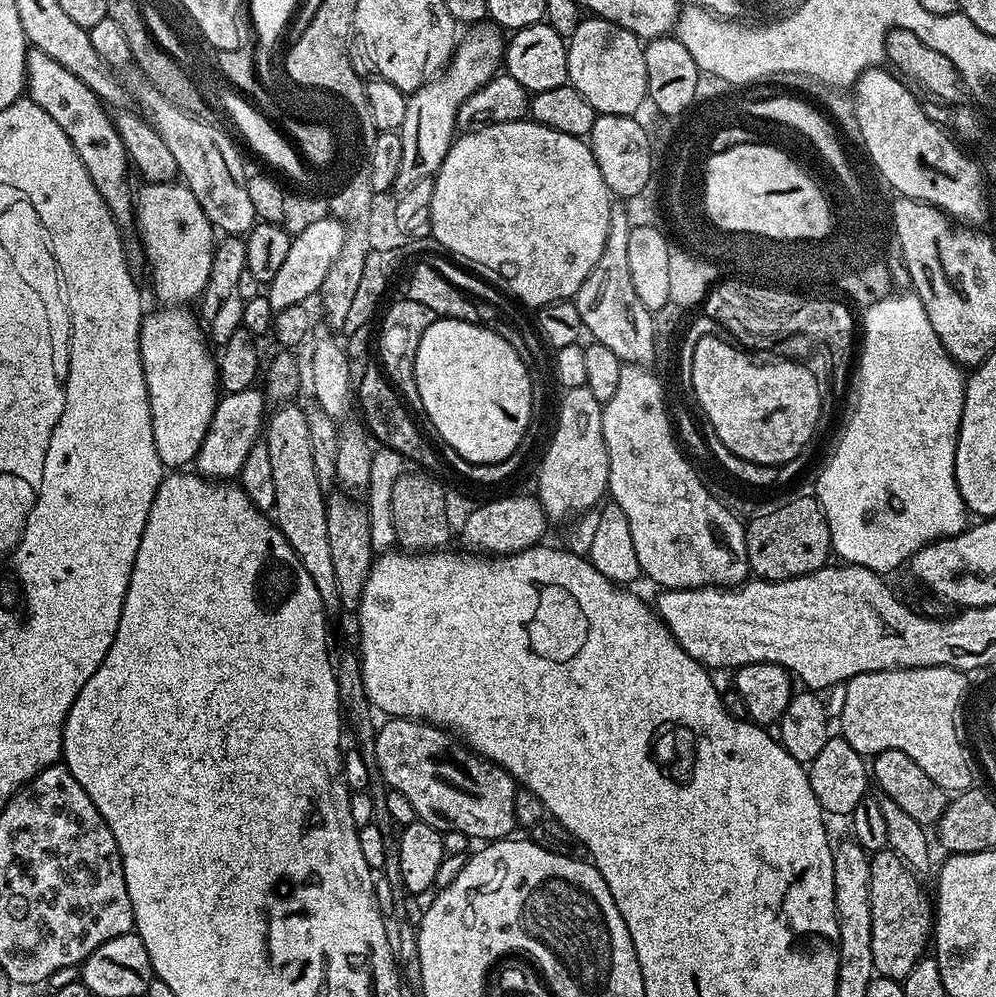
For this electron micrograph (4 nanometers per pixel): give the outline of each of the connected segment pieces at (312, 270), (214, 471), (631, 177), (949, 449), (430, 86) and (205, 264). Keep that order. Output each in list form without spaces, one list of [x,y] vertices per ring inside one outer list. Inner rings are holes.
[[[315,218],[309,220],[309,224],[300,233],[292,236],[292,245],[286,253],[282,267],[278,270],[278,274],[274,274],[272,281],[266,285],[266,295],[273,310],[304,304],[311,296],[313,299],[320,291],[322,278],[326,278],[330,266],[334,266],[342,250],[345,225],[338,221],[322,221]]]
[[[259,387],[229,392],[221,395],[216,402],[216,409],[210,418],[210,426],[206,430],[206,438],[198,450],[194,468],[199,475],[221,482],[231,481],[239,477],[242,462],[246,462],[246,454],[261,439],[262,429],[266,424],[266,397]]]
[[[597,115],[592,127],[590,137],[592,153],[598,162],[598,170],[602,170],[602,182],[606,182],[609,193],[616,198],[636,196],[654,180],[652,144],[648,141],[647,130],[638,121],[636,116]]]
[[[914,294],[896,295],[887,295],[876,304],[868,306],[863,313],[865,314],[864,345],[860,348],[861,356],[857,368],[855,365],[848,388],[848,392],[851,392],[848,429],[845,430],[844,437],[837,442],[828,464],[819,470],[813,488],[804,488],[802,492],[804,496],[818,502],[821,510],[824,511],[832,539],[832,552],[840,555],[839,559],[845,564],[857,564],[863,568],[869,568],[871,572],[881,574],[889,574],[888,572],[894,571],[903,560],[905,563],[919,548],[924,548],[932,541],[957,536],[970,524],[970,513],[964,504],[960,487],[956,481],[956,439],[960,434],[960,423],[962,422],[966,376],[960,365],[953,360],[952,355],[942,346],[938,334],[934,332],[934,326],[930,326],[930,318],[919,298]]]
[[[484,27],[469,31],[472,33],[457,43],[448,67],[408,96],[406,118],[398,130],[402,138],[402,163],[398,165],[397,189],[414,186],[414,182],[422,182],[422,178],[435,177],[457,135],[456,115],[462,102],[501,71],[505,37],[500,37],[503,35],[495,27]]]
[[[144,182],[134,192],[134,228],[140,231],[144,260],[152,275],[152,292],[157,305],[188,306],[199,301],[216,254],[217,229],[206,218],[198,198],[183,182]]]

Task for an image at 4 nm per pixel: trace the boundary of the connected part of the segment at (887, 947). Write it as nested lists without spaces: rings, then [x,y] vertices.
[[[890,850],[877,852],[871,857],[870,866],[870,910],[872,911],[872,933],[870,946],[874,950],[874,966],[877,973],[891,980],[903,981],[914,970],[914,966],[925,955],[930,937],[934,932],[934,904],[926,893],[920,889],[920,884],[907,864],[900,860]]]

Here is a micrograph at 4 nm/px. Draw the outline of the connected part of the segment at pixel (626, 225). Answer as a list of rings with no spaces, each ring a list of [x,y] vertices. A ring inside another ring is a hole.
[[[620,206],[613,207],[610,214],[610,226],[606,234],[606,246],[602,246],[602,255],[598,262],[594,262],[594,270],[582,282],[574,297],[574,303],[579,316],[584,323],[585,333],[592,332],[591,339],[595,343],[607,346],[609,350],[614,350],[618,358],[626,364],[651,365],[655,361],[655,332],[654,322],[652,321],[653,312],[646,306],[642,306],[642,301],[638,299],[638,294],[634,291],[634,282],[630,279],[630,265],[628,243],[630,242],[630,230],[633,228],[633,221],[628,221],[628,212]]]

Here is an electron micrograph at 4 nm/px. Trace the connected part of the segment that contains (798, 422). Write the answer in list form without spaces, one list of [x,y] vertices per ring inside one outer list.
[[[723,335],[704,336],[698,340],[698,344],[694,348],[693,362],[692,362],[692,389],[698,398],[698,402],[702,406],[702,410],[706,410],[706,414],[710,418],[710,422],[714,426],[714,434],[718,438],[722,438],[722,442],[730,449],[736,456],[741,456],[744,460],[749,460],[752,464],[757,466],[765,466],[764,464],[774,464],[774,466],[781,466],[790,462],[795,456],[803,453],[808,447],[807,444],[811,442],[812,435],[818,432],[818,422],[820,416],[820,390],[818,376],[812,368],[805,366],[803,363],[793,363],[790,360],[781,359],[774,364],[755,364],[751,360],[747,351],[735,348],[728,345],[724,340]]]

